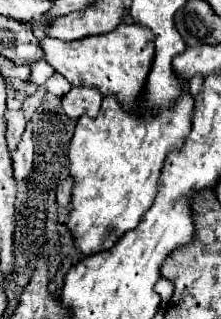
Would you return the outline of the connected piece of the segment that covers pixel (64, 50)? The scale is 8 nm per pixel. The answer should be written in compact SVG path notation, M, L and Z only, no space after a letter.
M117 25L105 35L85 37L73 43L43 37L41 47L47 63L71 85L95 87L103 97L113 95L125 111L137 113L145 91L145 81L153 63L153 33L143 25Z

